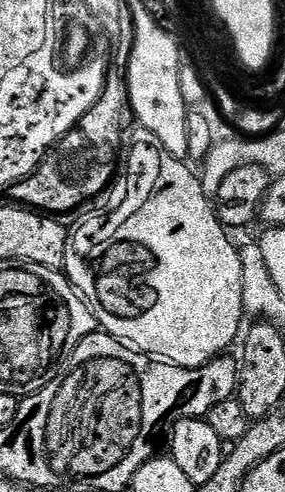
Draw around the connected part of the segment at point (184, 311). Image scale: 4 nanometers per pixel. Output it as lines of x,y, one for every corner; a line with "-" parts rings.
137,143
129,151
129,164
125,167
125,192
113,208
94,213
82,219
69,231
69,245
65,248
63,274
73,290
85,301
86,307
97,321
98,328
106,335
113,335
122,343
158,361
174,363
177,367
202,367
215,358
224,356
229,346
236,344
242,330
243,308
241,305
241,253
228,239
226,228
217,220
217,212
210,196
201,188
200,178
188,167
188,162
171,157
162,147
149,143

